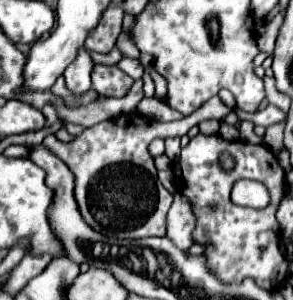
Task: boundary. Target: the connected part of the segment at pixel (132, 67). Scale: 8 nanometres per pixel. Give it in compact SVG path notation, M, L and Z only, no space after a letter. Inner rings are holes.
M124 57L118 63L118 68L128 74L134 80L141 79L144 74L144 67L137 59Z

